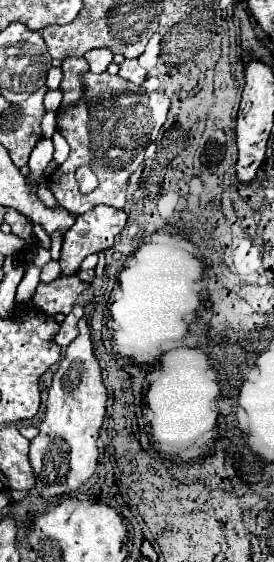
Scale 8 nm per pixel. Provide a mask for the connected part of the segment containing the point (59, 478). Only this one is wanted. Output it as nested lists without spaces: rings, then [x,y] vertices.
[[[86,316],[78,322],[80,334],[66,348],[54,380],[48,390],[46,416],[38,436],[30,442],[30,464],[36,478],[38,494],[70,494],[86,484],[98,466],[98,430],[106,414],[106,386],[102,384],[100,366],[92,354],[90,330]]]

